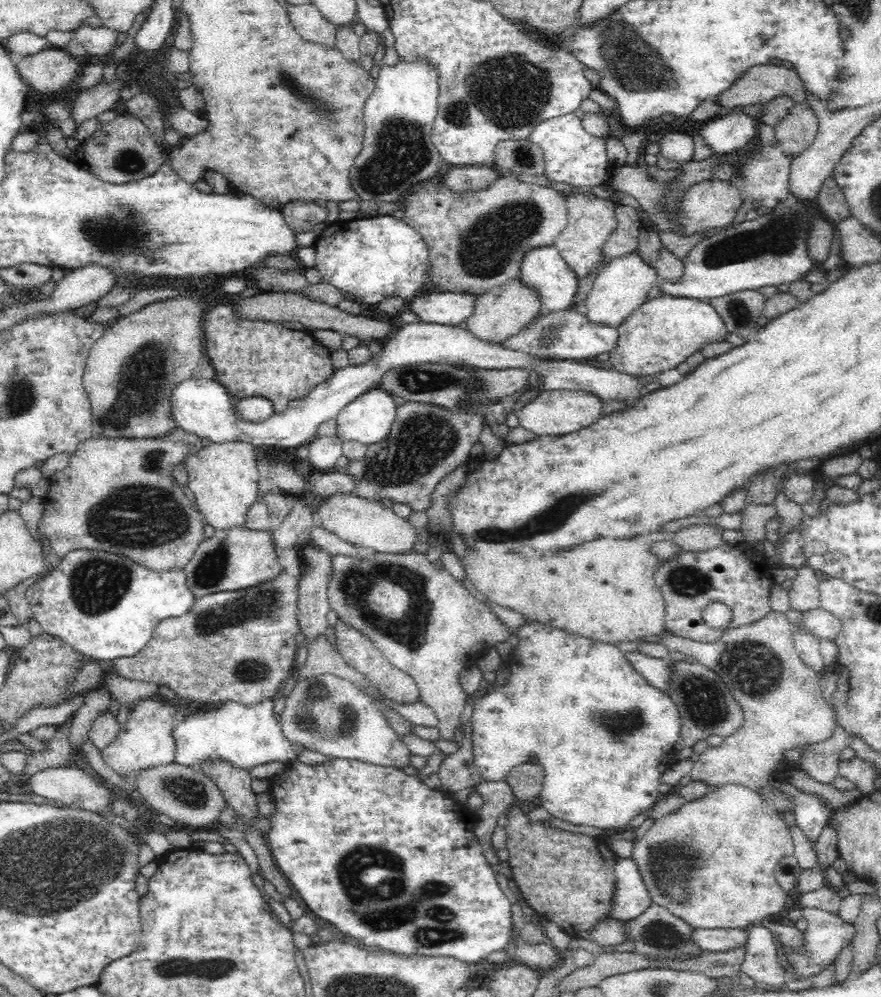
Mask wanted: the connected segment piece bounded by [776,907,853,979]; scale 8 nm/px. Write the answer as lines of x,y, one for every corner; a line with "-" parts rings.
808,907
808,912
801,912
807,920
807,929
802,933
803,943
799,947
784,947
782,946
782,954
777,954
776,962
779,964
780,969
784,971
784,974
792,976
796,974
796,978
812,978
812,976
818,976
823,969
829,968
829,965
834,963
836,954
844,946
849,946
849,940
853,935
853,924
844,924
836,914
826,912
824,909
817,909

